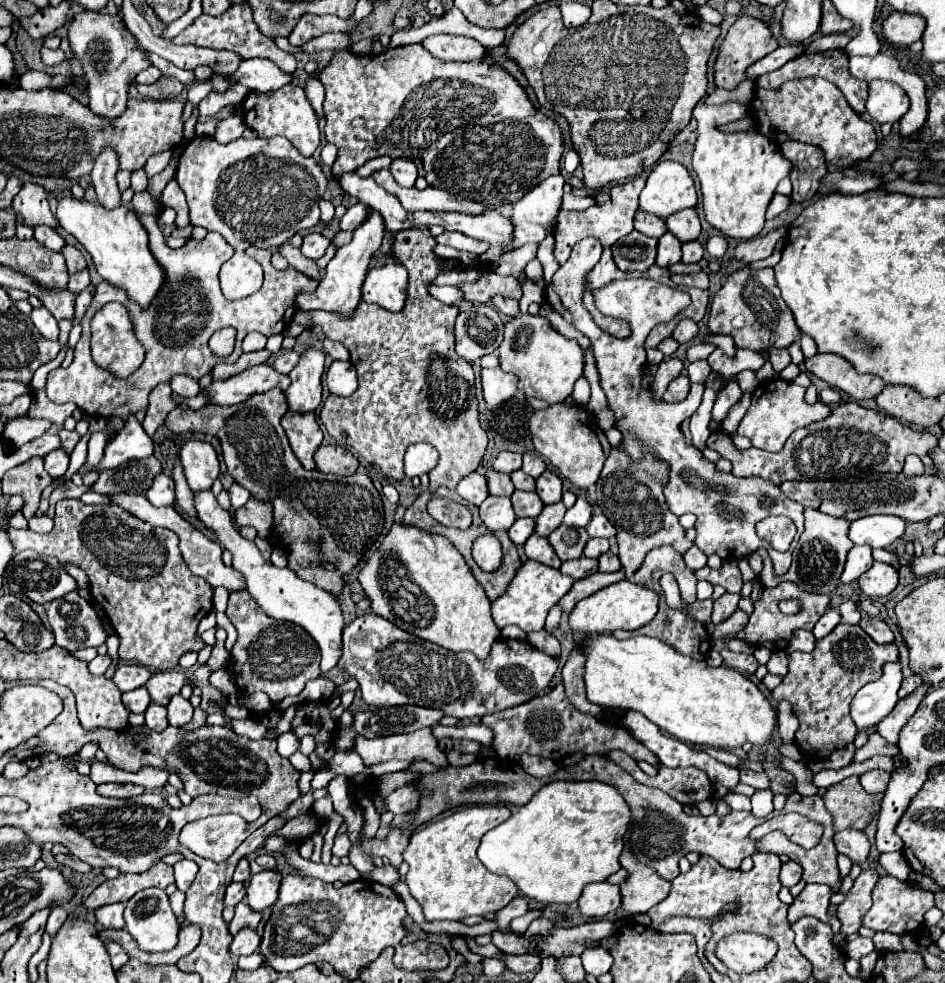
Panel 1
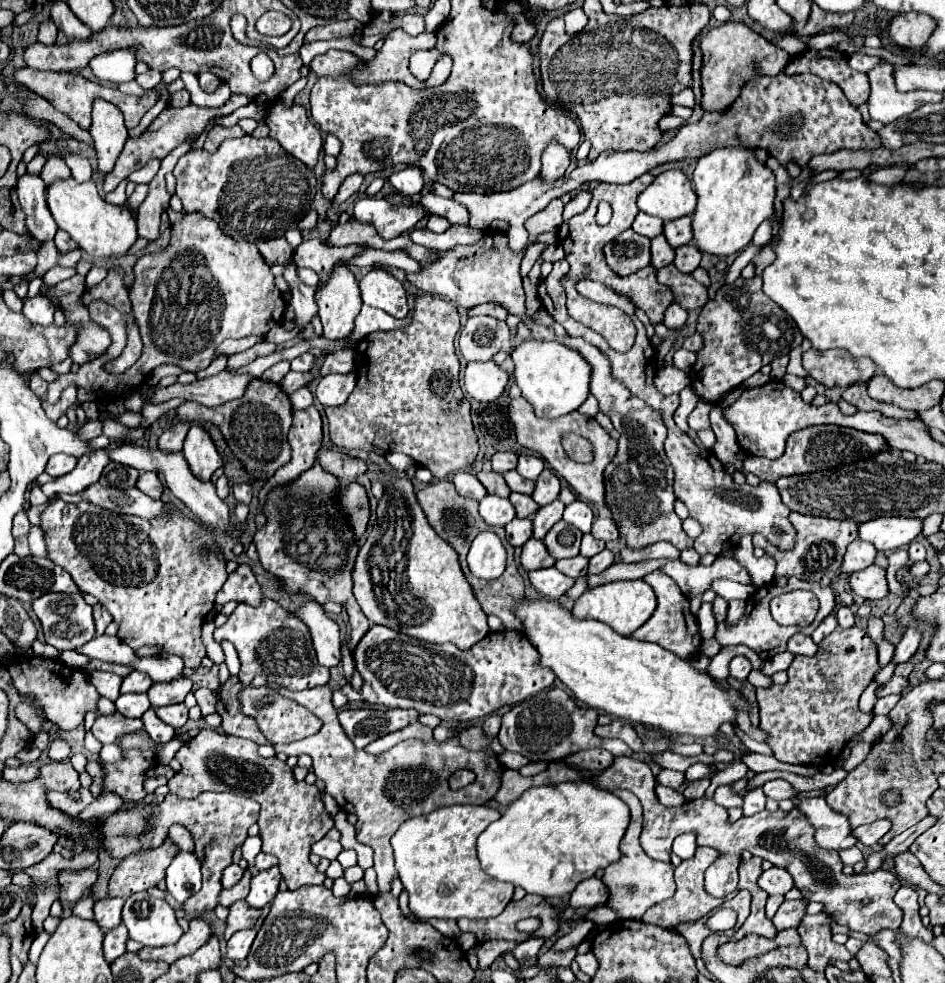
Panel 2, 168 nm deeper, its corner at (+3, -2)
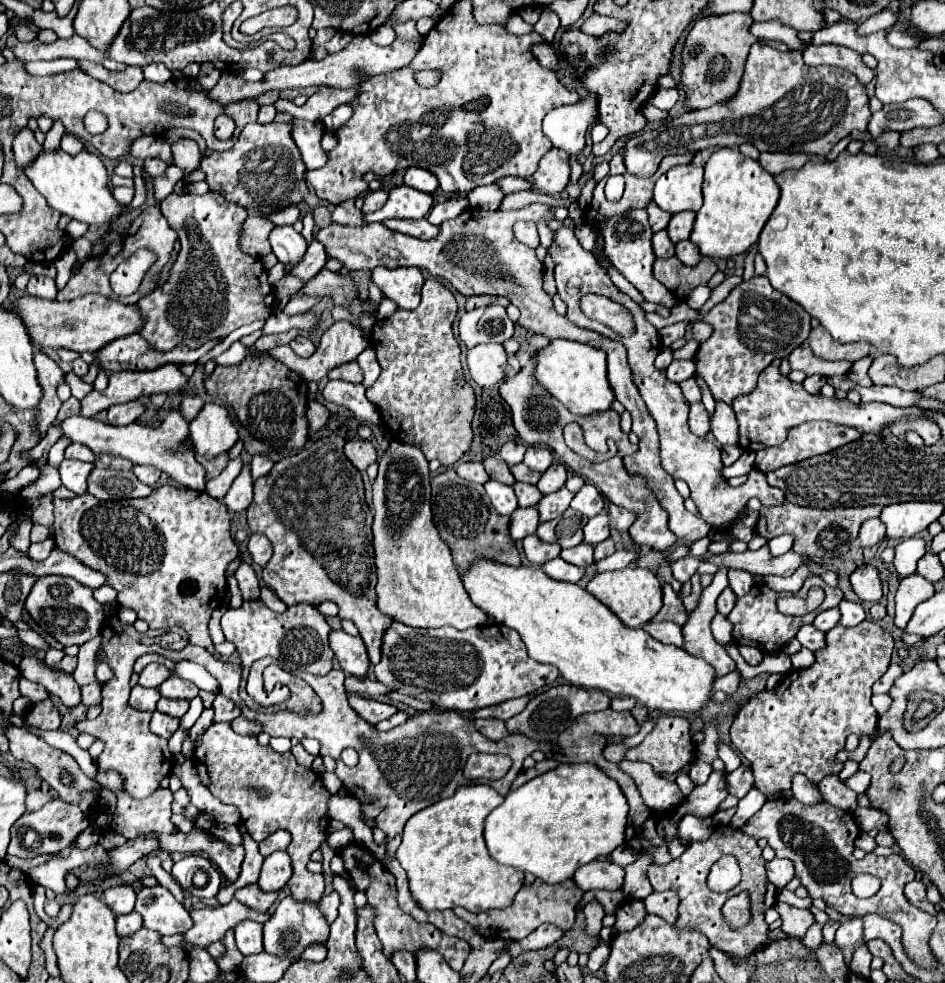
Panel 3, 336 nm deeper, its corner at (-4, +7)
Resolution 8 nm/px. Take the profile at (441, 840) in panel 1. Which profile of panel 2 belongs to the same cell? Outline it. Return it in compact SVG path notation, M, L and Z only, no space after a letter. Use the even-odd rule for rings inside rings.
M446 806L438 808L426 816L406 820L392 836L396 872L408 892L408 906L418 918L492 918L498 916L506 904L512 900L514 886L494 880L482 872L476 858L476 838L486 830L488 824L500 818L500 812L492 806Z

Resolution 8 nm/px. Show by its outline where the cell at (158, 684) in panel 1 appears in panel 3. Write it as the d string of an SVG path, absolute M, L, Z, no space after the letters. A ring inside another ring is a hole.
M171 675L169 679L165 679L161 685L159 685L159 693L167 699L193 699L197 697L199 689L191 683L191 681L185 681L181 677L175 677Z

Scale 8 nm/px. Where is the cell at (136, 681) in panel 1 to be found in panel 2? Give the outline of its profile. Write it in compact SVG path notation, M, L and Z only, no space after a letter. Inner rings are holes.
M134 670L134 672L130 672L126 678L124 678L124 682L122 682L122 692L148 692L148 688L152 686L152 678L148 676L148 674L144 674L144 672L138 672L138 670Z

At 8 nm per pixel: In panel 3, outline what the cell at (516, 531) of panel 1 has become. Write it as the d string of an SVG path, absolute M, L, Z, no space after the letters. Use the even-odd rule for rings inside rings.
M529 507L529 509L517 509L513 511L511 515L511 537L517 541L517 539L525 539L529 535L533 535L539 527L539 513L535 507Z

